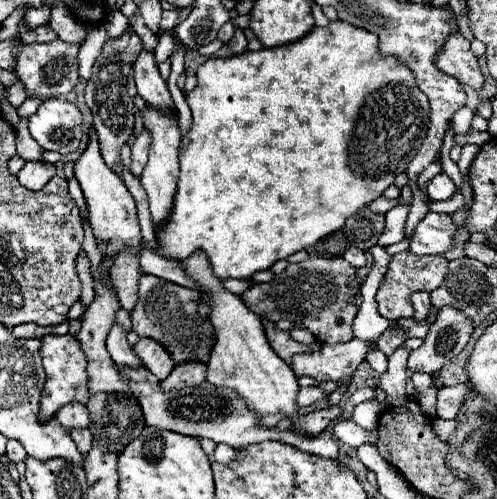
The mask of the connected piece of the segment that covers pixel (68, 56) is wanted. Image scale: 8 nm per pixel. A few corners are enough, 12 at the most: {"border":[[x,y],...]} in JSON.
{"border":[[78,43],[24,45],[16,75],[32,95],[78,83]]}

